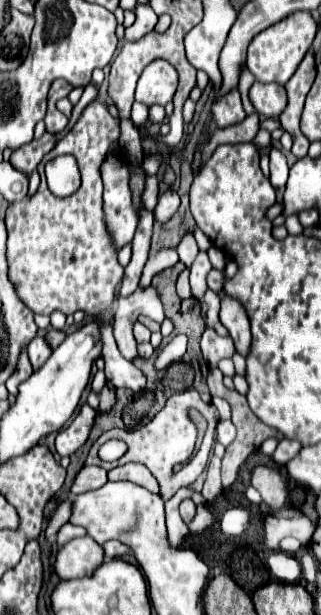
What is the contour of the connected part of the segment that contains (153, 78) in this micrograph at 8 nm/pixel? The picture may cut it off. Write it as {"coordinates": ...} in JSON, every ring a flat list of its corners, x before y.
{"coordinates":[[156,59,142,71,136,87,136,101,144,105,166,105,176,91,176,69,164,59]]}

